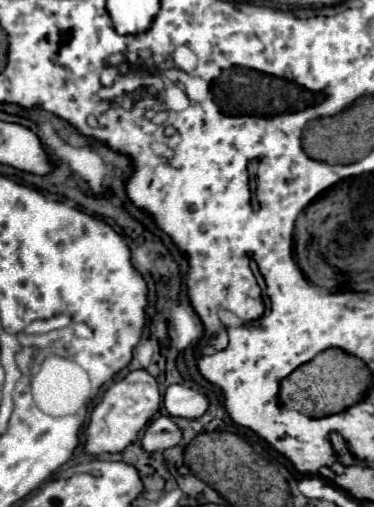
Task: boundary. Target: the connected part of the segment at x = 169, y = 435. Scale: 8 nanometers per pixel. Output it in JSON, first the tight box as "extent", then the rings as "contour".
{"extent":[142,416,182,452],"contour":[[[160,416],[154,418],[148,428],[144,430],[142,436],[142,448],[146,452],[156,452],[156,450],[166,450],[176,446],[182,440],[182,432],[180,428],[168,418],[168,416]]]}

